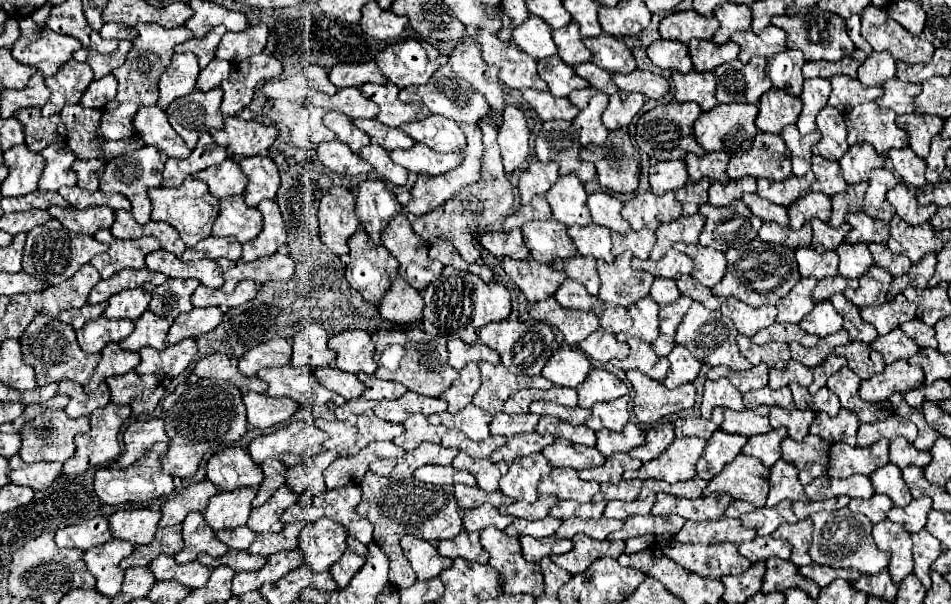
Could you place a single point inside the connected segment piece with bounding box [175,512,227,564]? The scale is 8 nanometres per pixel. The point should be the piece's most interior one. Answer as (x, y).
(198, 537)

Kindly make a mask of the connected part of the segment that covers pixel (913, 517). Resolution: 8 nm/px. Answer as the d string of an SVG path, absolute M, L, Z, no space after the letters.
M923 496L913 500L911 504L907 504L905 508L897 508L893 506L887 512L887 518L895 524L901 524L907 532L919 532L925 528L927 522L927 512L931 510L931 498Z

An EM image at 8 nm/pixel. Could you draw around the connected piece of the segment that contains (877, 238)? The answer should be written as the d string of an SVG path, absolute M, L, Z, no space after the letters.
M863 212L847 214L845 220L851 226L851 232L845 238L849 244L857 244L857 242L863 242L863 244L869 244L869 242L885 244L887 242L887 236L889 236L889 230L891 230L887 222L873 220L867 214L863 214Z

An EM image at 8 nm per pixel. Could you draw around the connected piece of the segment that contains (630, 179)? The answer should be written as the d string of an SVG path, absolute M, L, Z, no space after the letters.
M627 130L609 132L603 144L585 146L581 160L595 164L599 184L605 192L633 194L639 186L639 150L631 144Z

